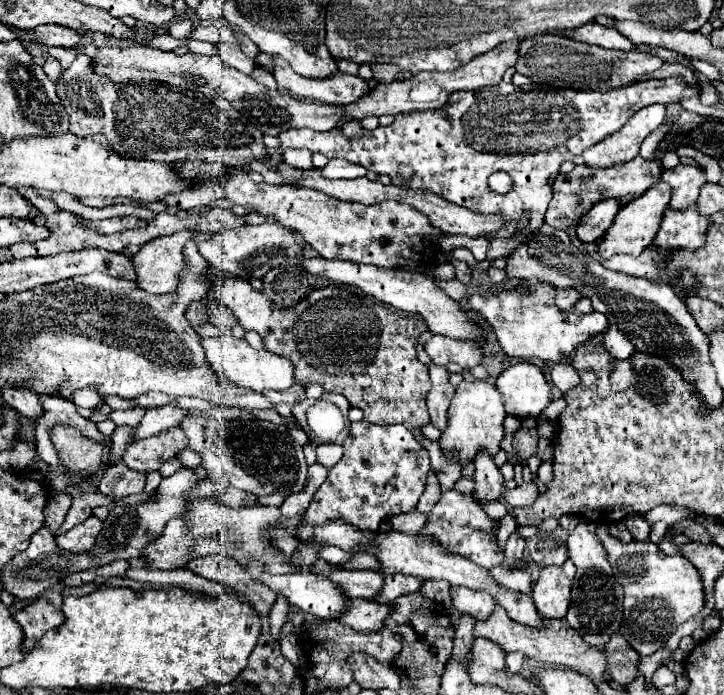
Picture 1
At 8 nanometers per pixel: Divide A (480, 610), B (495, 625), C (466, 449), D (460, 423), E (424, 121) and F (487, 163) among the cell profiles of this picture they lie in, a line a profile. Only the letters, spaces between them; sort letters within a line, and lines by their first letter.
A
B
C D
E F

